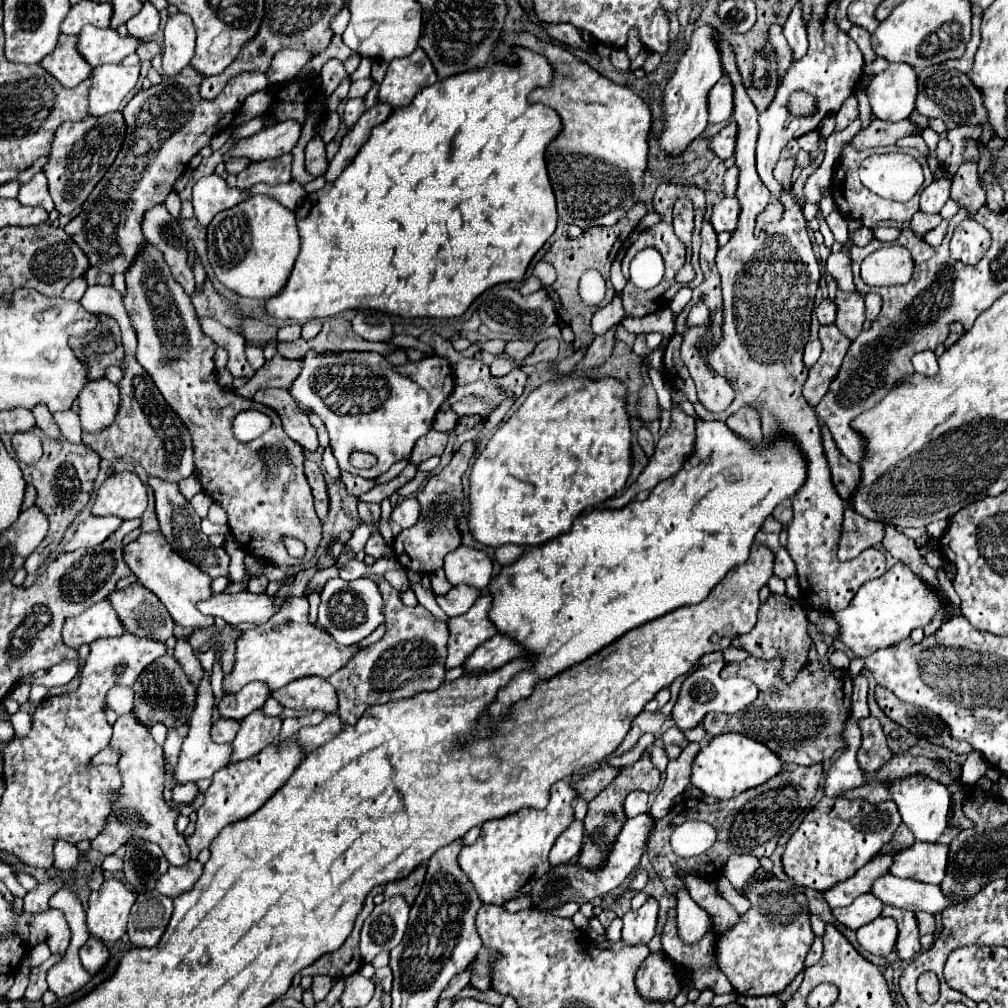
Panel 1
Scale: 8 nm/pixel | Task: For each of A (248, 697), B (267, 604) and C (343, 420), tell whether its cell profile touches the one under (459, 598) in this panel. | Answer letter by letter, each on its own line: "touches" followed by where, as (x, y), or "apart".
A: apart
B: apart
C: apart

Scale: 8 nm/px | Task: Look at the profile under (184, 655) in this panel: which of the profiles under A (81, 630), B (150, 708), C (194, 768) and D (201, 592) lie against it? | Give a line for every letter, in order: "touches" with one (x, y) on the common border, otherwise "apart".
A: apart
B: touches (185, 674)
C: touches (200, 681)
D: touches (184, 626)

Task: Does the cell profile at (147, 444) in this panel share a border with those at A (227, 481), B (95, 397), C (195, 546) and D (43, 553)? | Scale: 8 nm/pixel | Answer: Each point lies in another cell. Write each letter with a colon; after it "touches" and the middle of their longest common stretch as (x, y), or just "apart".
A: touches (170, 407)
B: touches (114, 418)
C: touches (163, 479)
D: touches (92, 449)

